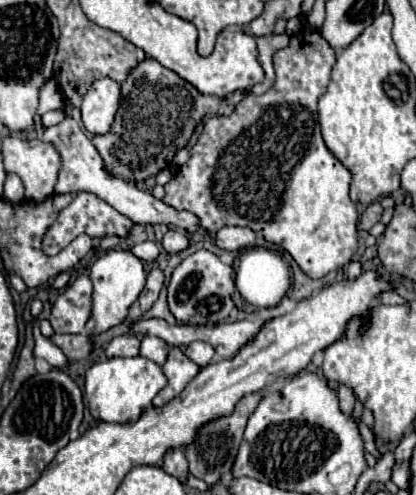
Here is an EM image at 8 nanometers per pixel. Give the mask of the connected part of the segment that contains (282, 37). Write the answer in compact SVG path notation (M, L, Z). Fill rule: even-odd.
M284 32L284 34L266 34L266 36L258 36L256 38L256 44L258 44L258 62L262 64L264 68L265 79L264 82L256 84L251 90L256 95L262 95L262 92L266 92L271 88L275 82L275 70L273 66L272 56L278 48L284 48L288 44L290 36Z

